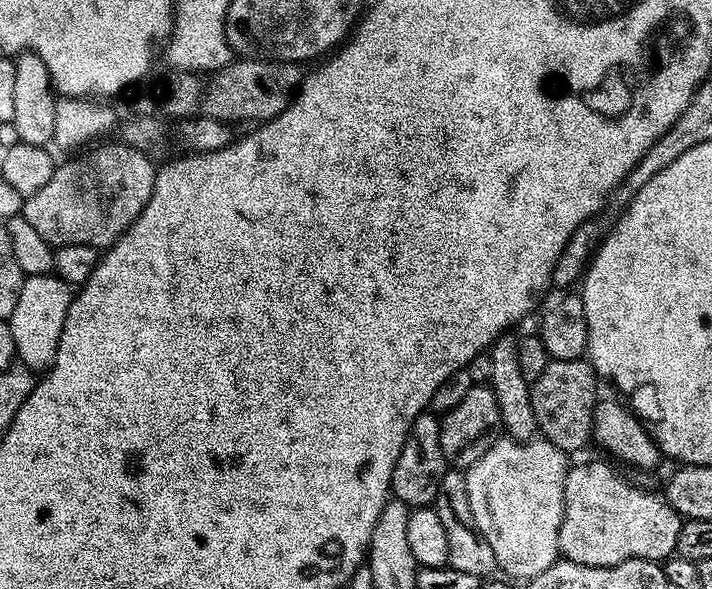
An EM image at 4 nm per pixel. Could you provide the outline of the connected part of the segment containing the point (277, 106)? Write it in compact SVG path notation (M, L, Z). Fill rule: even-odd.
M264 58L237 59L207 77L204 96L200 100L200 112L205 116L225 122L233 122L232 120L256 120L252 122L273 120L275 116L282 114L282 110L288 108L288 103L292 101L292 97L300 88L300 83L306 75L305 69L300 68L303 67L291 60L272 60L269 62Z

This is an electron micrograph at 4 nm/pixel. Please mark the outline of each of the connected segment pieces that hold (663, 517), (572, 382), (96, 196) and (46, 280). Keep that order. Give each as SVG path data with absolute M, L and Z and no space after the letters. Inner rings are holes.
M592 460L589 464L569 467L564 483L564 513L560 527L560 556L582 566L618 566L627 560L663 562L678 546L682 518L668 505L663 495L643 492L628 480L623 480L611 463Z
M549 359L546 370L536 380L531 381L530 402L534 406L534 418L539 435L549 440L558 450L566 454L580 452L594 436L596 419L596 383L598 377L595 368L587 359L553 360Z
M115 142L116 144L104 144L101 146L101 148L96 148L93 150L93 152L90 152L91 150L85 151L83 154L85 156L80 156L77 158L77 160L68 160L63 164L63 162L57 163L56 169L54 170L54 174L50 178L50 182L46 182L46 186L42 186L42 190L38 190L38 194L34 194L33 196L27 197L23 201L23 207L22 207L22 215L26 218L26 222L30 222L30 226L34 226L34 230L41 238L46 238L46 242L48 244L51 244L53 246L59 246L62 244L77 244L78 246L90 246L91 248L97 249L97 250L107 250L111 248L112 243L115 242L118 237L122 235L126 231L128 227L130 227L133 222L138 218L138 214L142 214L142 210L146 206L146 202L150 202L150 198L154 194L154 182L156 181L156 169L157 165L155 163L152 164L153 157L149 155L149 153L146 152L140 152L136 148L131 148L128 144L123 143L123 142Z
M54 274L25 277L8 321L14 336L17 357L26 368L44 370L51 365L61 340L62 326L65 325L72 297L71 287Z

